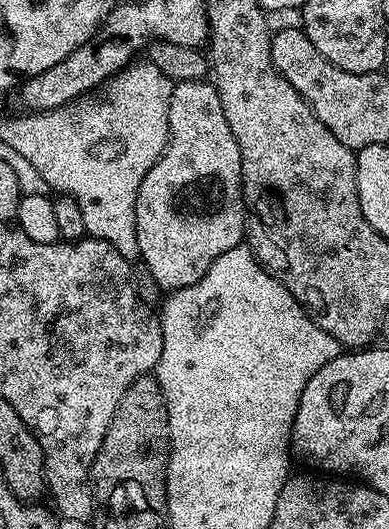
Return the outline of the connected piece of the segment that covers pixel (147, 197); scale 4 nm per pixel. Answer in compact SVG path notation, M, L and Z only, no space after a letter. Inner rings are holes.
M209 81L201 82L175 82L174 91L168 104L168 124L170 125L170 139L166 142L166 151L158 157L158 162L152 164L148 176L144 176L144 184L140 184L140 192L136 192L134 201L134 223L136 224L136 254L146 261L146 270L154 277L154 282L165 292L173 292L180 288L186 288L196 284L208 272L210 265L228 248L236 248L243 245L244 235L247 233L246 225L246 200L242 197L242 161L240 160L240 148L236 144L236 136L232 136L232 128L228 128L228 120L224 116L224 108L220 104L220 96L216 88Z

